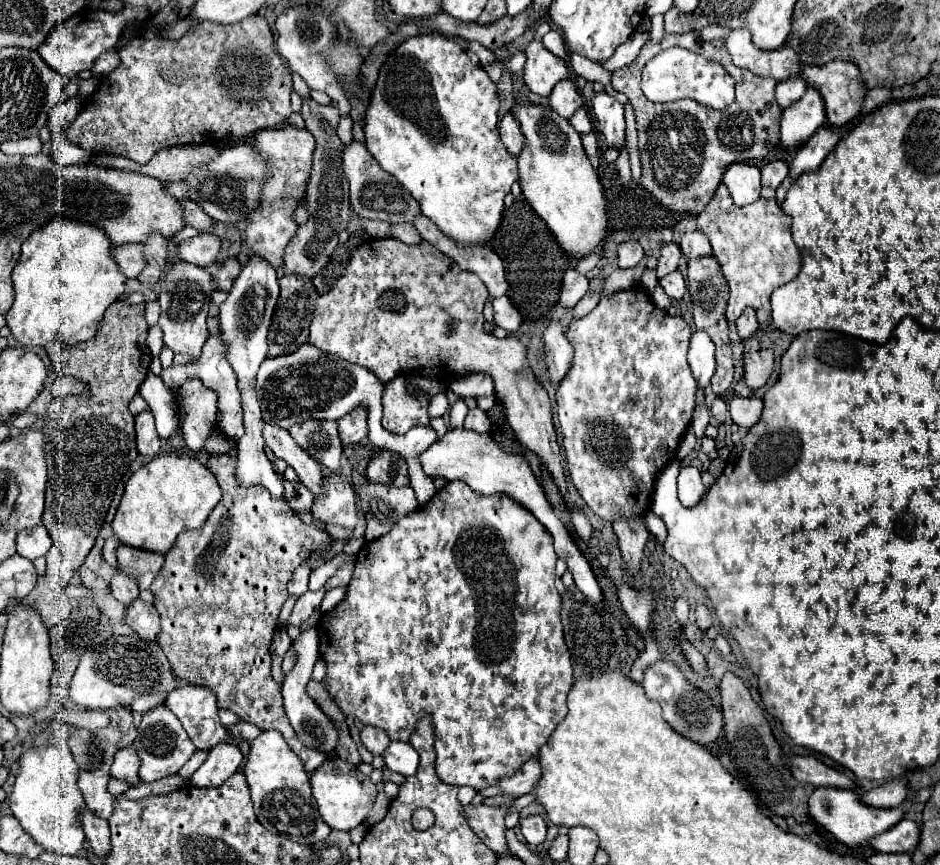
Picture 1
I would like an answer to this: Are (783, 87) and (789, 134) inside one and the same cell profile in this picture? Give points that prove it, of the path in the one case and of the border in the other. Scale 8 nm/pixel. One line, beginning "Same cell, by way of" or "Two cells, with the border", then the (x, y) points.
Two cells, with the border (783, 109), (788, 108), (788, 106), (793, 106), (796, 102), (798, 102), (798, 100), (801, 97), (804, 97), (807, 87)

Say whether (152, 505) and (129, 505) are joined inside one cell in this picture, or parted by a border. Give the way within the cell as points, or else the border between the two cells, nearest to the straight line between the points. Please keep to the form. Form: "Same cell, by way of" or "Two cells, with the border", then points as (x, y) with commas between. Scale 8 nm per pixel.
Same cell, by way of (142, 501)

